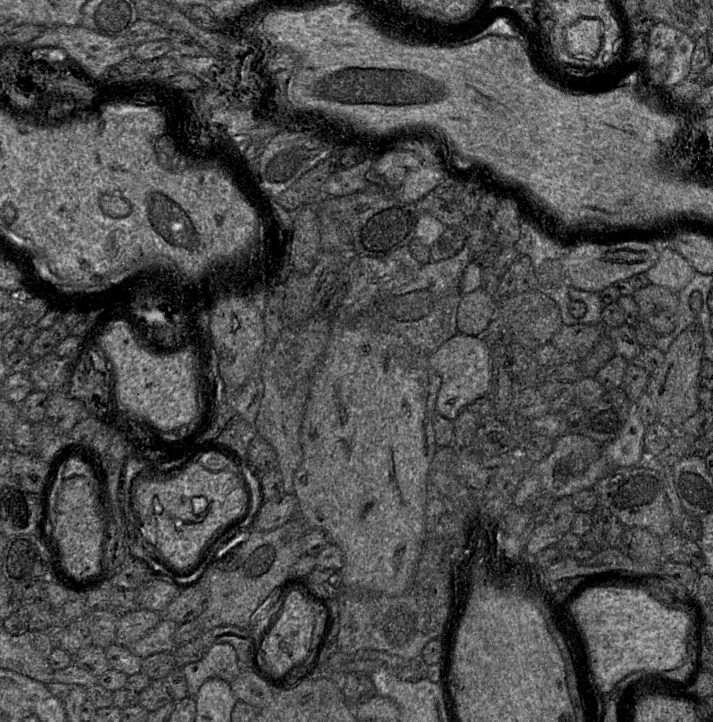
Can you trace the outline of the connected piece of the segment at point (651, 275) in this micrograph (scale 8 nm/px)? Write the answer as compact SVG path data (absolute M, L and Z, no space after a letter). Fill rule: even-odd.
M664 246L659 248L657 262L645 275L649 283L667 287L678 293L691 281L694 273L694 268L681 254Z

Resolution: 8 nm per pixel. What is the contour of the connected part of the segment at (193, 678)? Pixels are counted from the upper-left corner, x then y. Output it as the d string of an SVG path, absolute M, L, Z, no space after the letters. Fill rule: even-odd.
M212 644L203 658L182 668L188 696L195 697L204 682L219 678L231 683L241 673L240 663L232 645Z

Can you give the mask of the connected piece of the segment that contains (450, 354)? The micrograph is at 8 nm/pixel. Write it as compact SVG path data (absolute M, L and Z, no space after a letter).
M458 333L428 355L428 362L441 378L436 399L436 412L445 418L453 421L463 408L488 394L492 357L490 347L481 336Z

